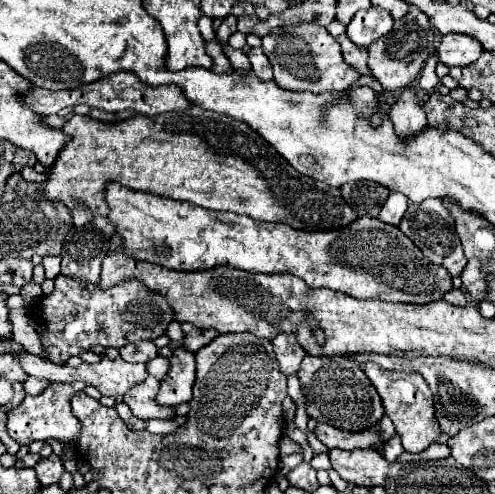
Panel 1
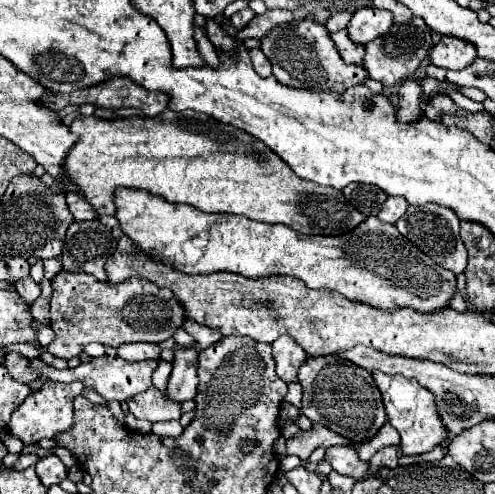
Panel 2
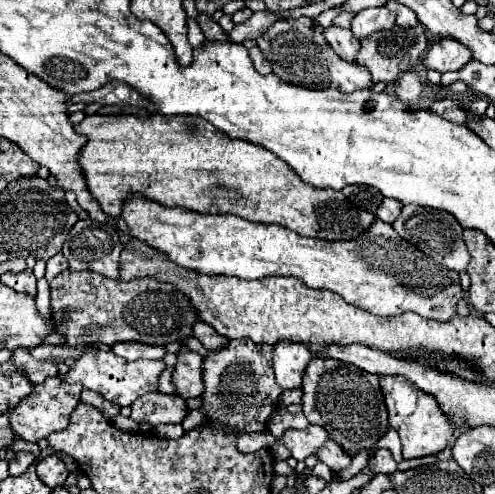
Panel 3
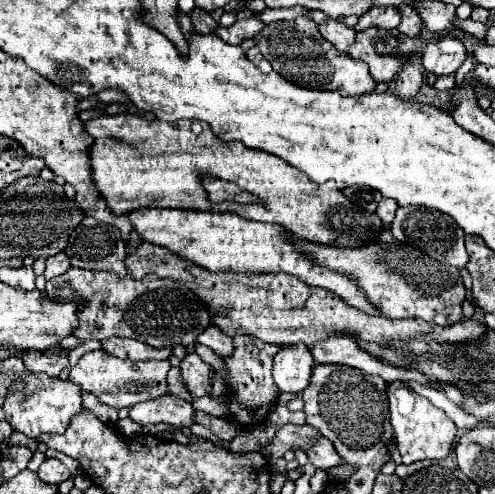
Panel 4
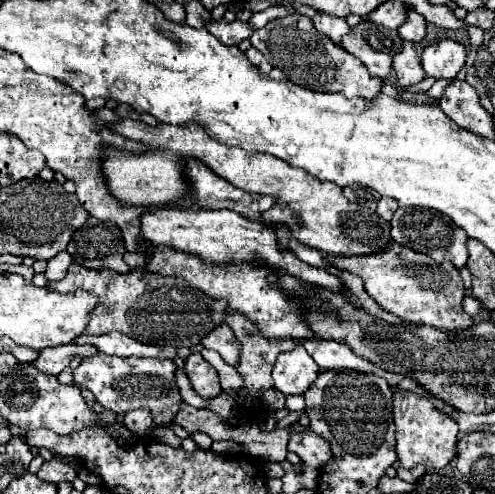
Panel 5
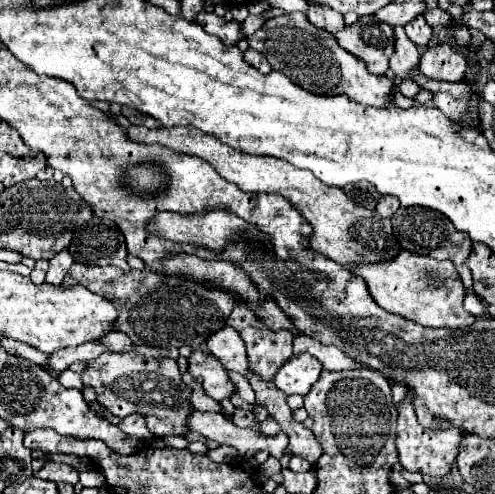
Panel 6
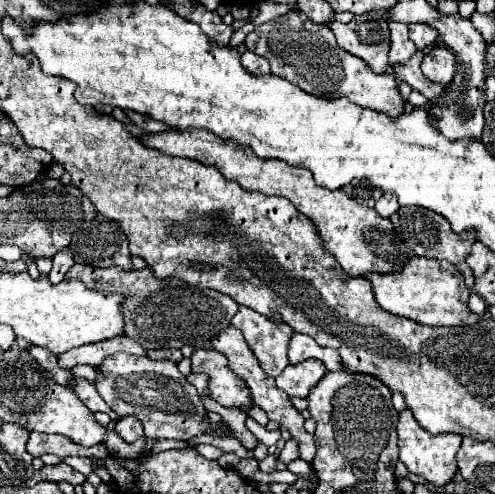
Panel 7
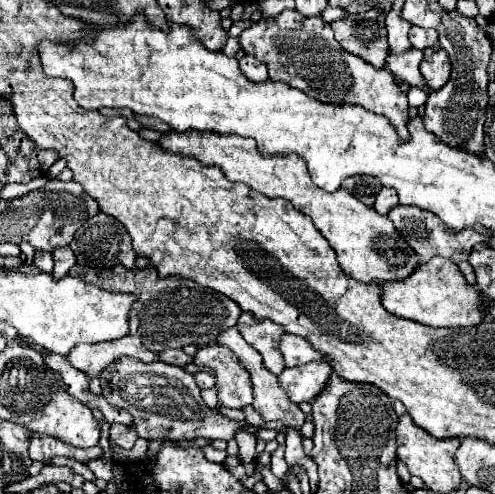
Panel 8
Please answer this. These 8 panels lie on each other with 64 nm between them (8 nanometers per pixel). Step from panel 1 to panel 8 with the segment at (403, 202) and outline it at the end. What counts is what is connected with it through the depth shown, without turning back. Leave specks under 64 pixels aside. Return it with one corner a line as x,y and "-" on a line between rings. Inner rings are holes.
382,188
378,194
376,194
376,202
374,202
374,208
380,212
380,214
388,214
388,208
396,206
398,204
398,196
396,196
396,190
394,188

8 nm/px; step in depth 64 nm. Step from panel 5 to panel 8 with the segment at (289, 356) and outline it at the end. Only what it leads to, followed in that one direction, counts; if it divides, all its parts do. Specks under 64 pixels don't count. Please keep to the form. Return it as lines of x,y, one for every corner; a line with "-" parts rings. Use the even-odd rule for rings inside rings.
326,360
308,362
294,368
284,368
278,376
280,386
288,392
288,398
296,404
312,402
328,384
332,376
332,366

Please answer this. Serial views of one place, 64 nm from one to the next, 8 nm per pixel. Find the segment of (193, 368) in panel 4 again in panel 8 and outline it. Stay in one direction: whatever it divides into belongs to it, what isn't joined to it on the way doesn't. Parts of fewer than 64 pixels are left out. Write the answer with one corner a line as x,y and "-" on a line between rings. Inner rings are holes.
212,344
206,348
200,348
194,356
194,364
208,366
216,372
216,388
218,388
218,400
228,408
242,408
252,404
252,382
238,364
236,356
232,356
230,348
224,348
220,344

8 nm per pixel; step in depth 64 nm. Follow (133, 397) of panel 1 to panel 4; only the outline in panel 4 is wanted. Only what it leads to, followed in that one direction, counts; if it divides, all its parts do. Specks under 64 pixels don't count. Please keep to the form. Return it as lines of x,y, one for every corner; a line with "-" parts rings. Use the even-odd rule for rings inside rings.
162,396
158,400
140,402
134,408
130,408
132,422
140,426
148,426
154,422
168,422
178,428
190,428
194,422
196,410
190,402
178,398
178,396

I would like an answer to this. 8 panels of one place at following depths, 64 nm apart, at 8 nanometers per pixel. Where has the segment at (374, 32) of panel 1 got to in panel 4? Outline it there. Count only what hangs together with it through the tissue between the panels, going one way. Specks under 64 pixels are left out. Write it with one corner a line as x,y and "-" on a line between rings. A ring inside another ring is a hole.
374,6
364,16
360,16
354,30
366,30
370,26
376,28
396,28
400,24
402,16
398,6

